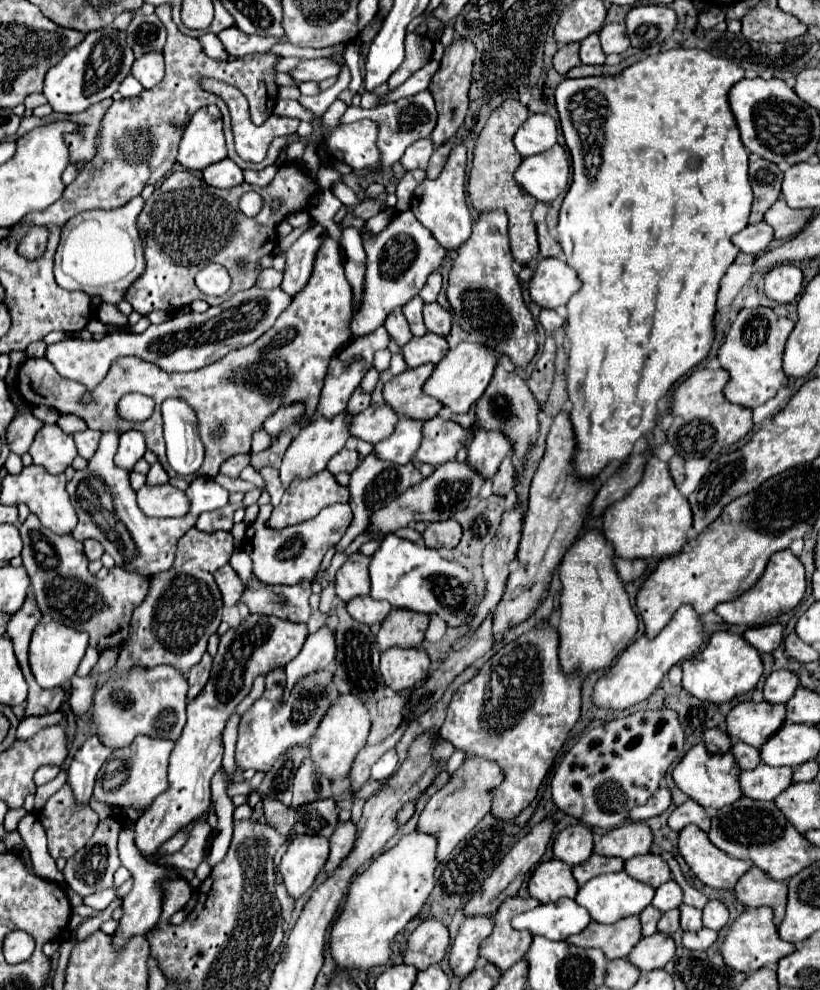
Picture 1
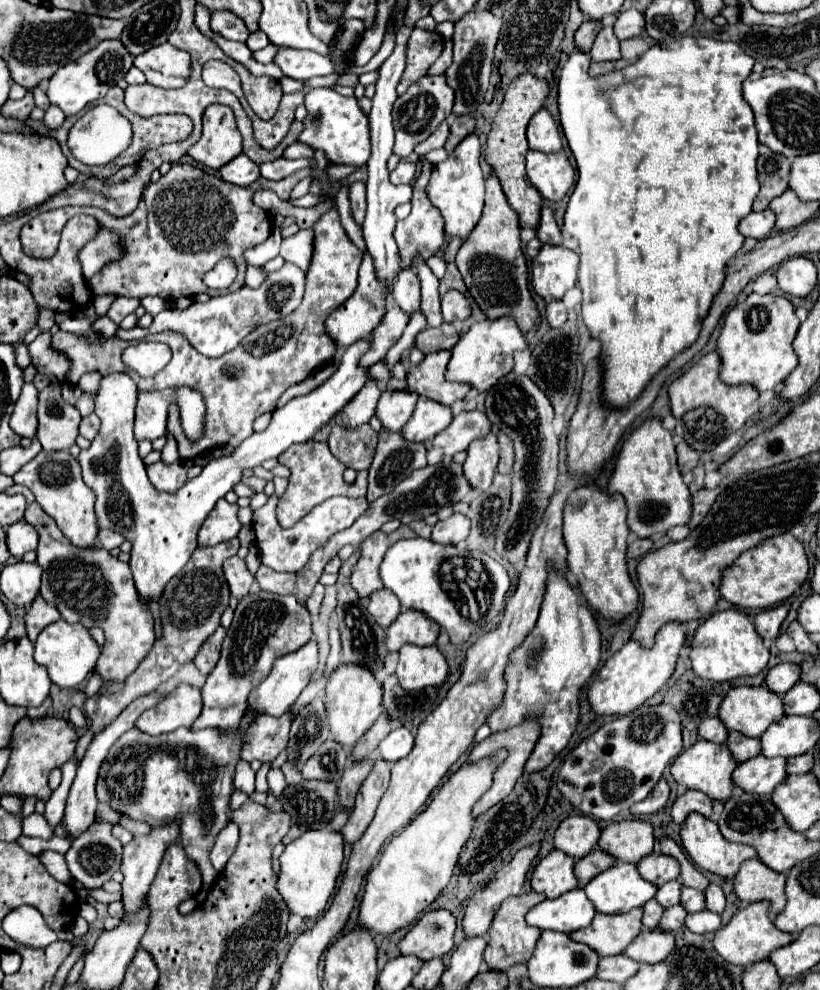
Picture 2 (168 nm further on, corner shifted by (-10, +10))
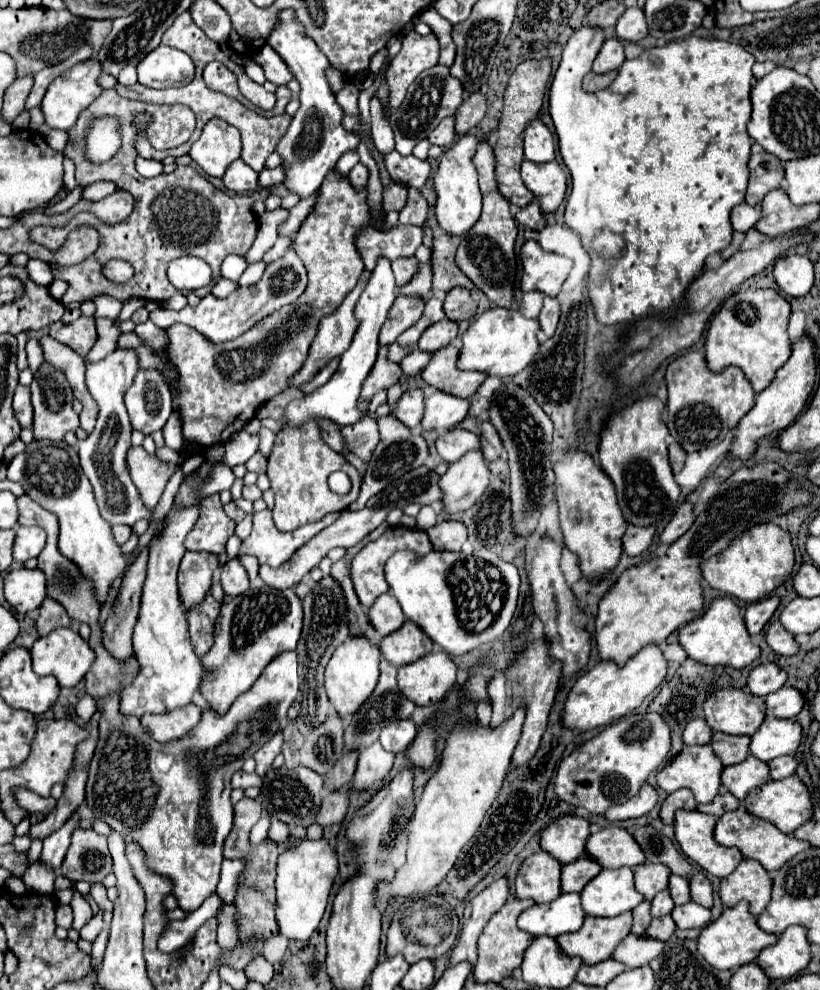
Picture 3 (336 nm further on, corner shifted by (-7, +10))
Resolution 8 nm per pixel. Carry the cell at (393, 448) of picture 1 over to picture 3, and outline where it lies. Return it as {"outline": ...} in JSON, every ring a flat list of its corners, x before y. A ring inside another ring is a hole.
{"outline":[[436,390,432,396,426,398,426,408,422,416,422,428,424,430,440,430,440,428,452,428,458,422,464,420,468,414,468,400,450,396,446,392]]}

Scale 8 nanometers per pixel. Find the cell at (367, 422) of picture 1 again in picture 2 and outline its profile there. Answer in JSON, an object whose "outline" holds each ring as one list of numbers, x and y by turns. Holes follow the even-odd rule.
{"outline":[[385,390,381,394,381,398,379,398,375,414,383,422,383,428,399,430,411,418,417,400,419,400,419,396,415,396,415,392,405,392,405,390,391,392,391,390]]}

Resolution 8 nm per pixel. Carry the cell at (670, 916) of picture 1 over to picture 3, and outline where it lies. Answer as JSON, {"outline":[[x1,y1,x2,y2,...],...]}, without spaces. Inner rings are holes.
{"outline":[[660,916,660,918,654,918,646,930,646,936,650,938,656,938,656,940,668,940,672,936,672,932,676,930,676,922,672,920,672,916]]}

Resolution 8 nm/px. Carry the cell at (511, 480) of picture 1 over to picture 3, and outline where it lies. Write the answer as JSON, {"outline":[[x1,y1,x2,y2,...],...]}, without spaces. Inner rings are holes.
{"outline":[[466,418,460,426,478,432,480,434,480,442,482,442,482,450,484,450,484,458,488,462,498,460,504,454,504,446,502,440,498,436,498,432,494,430,494,426,488,420,478,420,478,418]]}

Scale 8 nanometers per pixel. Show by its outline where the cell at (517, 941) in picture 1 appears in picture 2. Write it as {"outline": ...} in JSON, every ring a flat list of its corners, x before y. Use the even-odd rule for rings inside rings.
{"outline":[[527,892,527,894,521,894,521,896,513,896,513,898,507,898,501,908,497,910,493,922,491,922,491,928,489,928,489,940,487,940,487,948,485,948,485,954,483,954,483,960,485,964,489,966,489,970,495,970,495,972,505,972,509,966,513,964,523,964,531,958,533,950,535,950,535,942,541,934,539,928,535,926,529,926,525,922,525,914,539,902,543,902,545,896,543,894,537,894,537,892]]}

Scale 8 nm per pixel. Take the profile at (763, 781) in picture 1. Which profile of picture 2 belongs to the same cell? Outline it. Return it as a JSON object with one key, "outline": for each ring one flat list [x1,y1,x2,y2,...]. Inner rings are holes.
{"outline":[[763,754,737,764,733,772,733,784,749,794,769,796,781,780,787,778,785,758,767,758]]}

